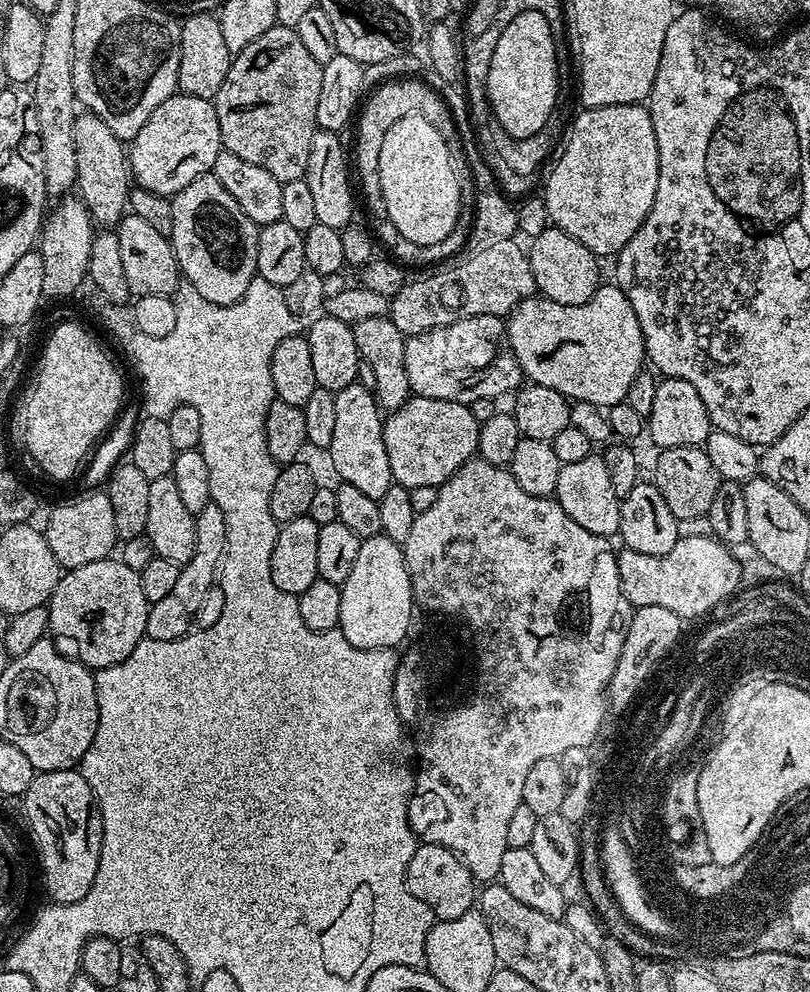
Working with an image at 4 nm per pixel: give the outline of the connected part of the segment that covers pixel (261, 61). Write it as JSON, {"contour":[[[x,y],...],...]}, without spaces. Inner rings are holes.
{"contour":[[[279,26],[266,30],[266,34],[254,38],[250,46],[233,55],[226,82],[222,82],[214,98],[223,151],[238,154],[238,158],[254,166],[262,166],[262,170],[274,174],[281,184],[305,179],[310,162],[310,142],[318,131],[318,94],[322,94],[322,65],[307,52],[296,30]]]}

